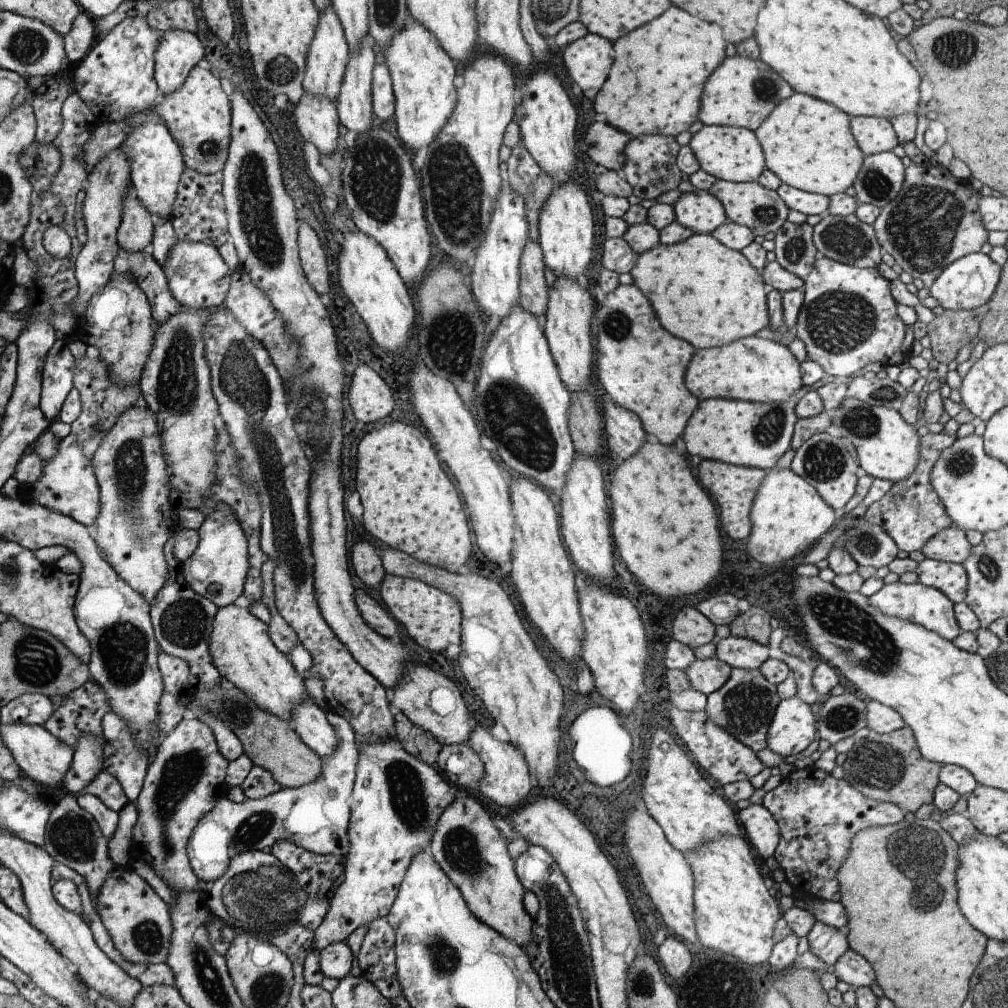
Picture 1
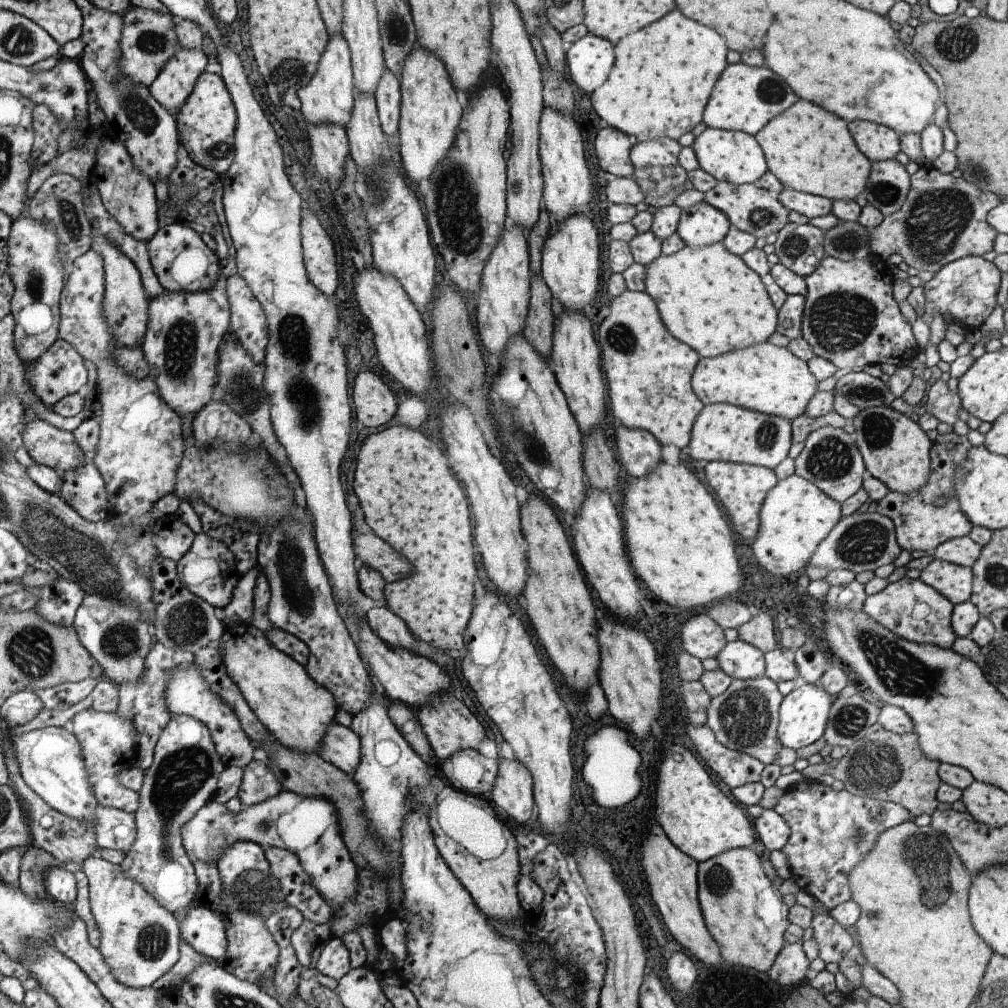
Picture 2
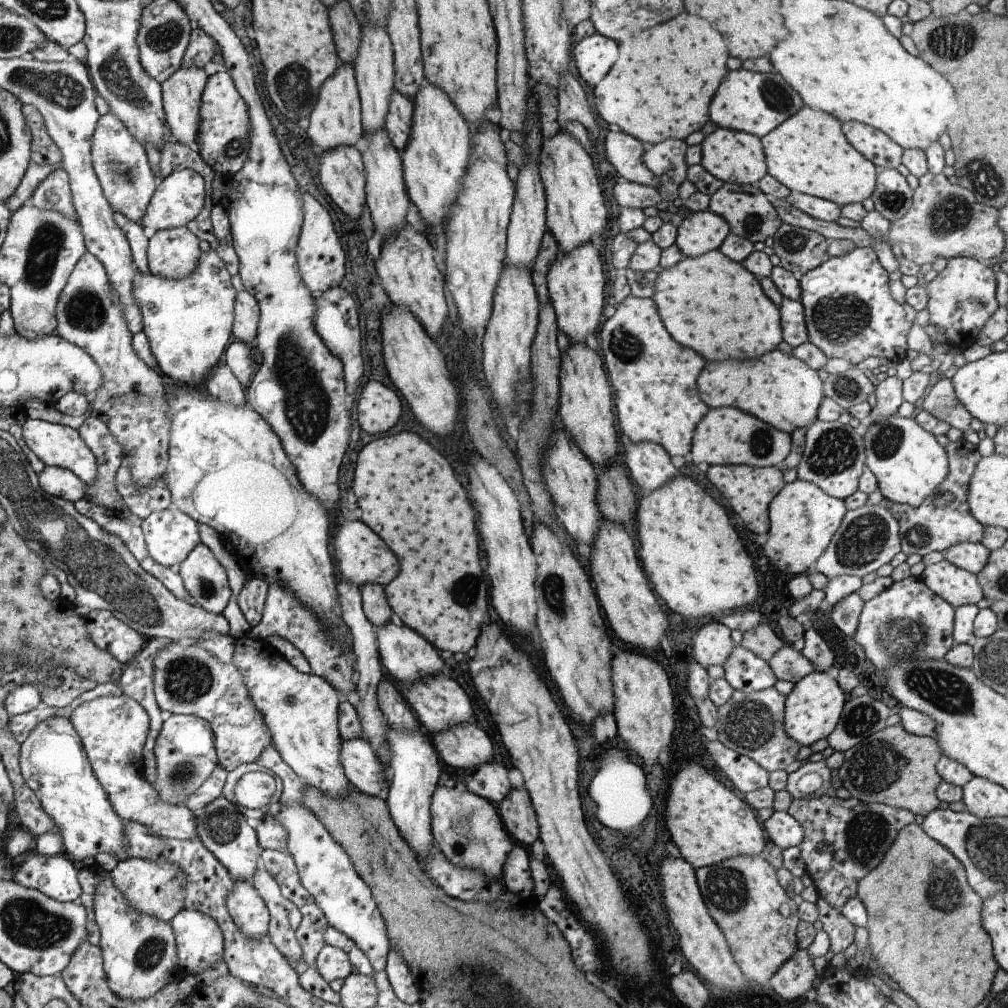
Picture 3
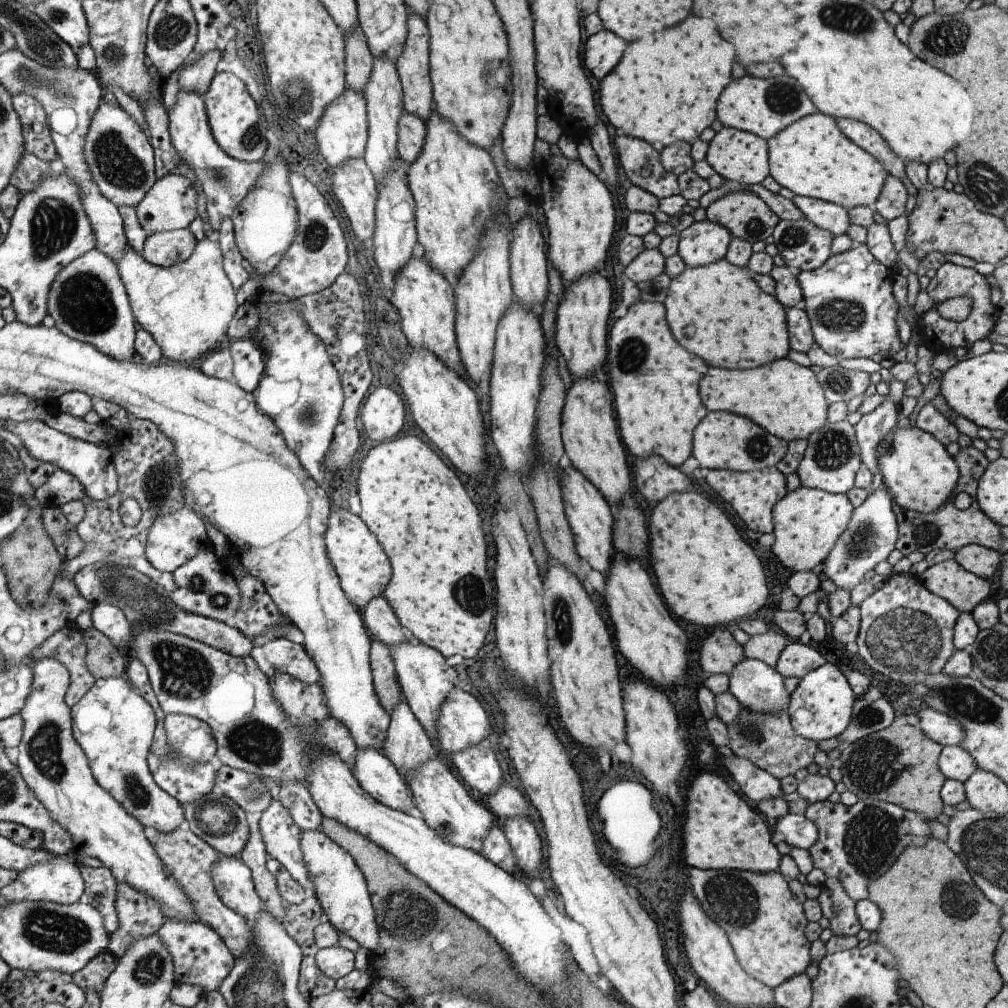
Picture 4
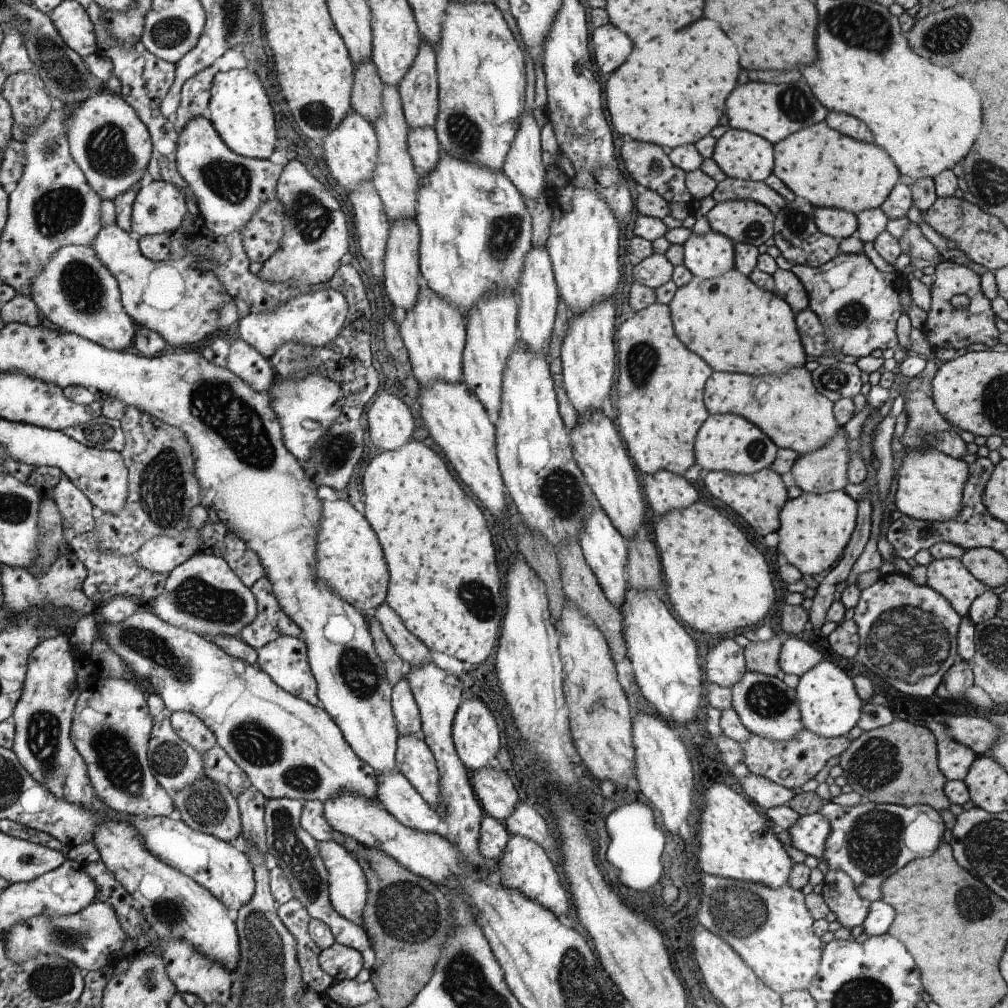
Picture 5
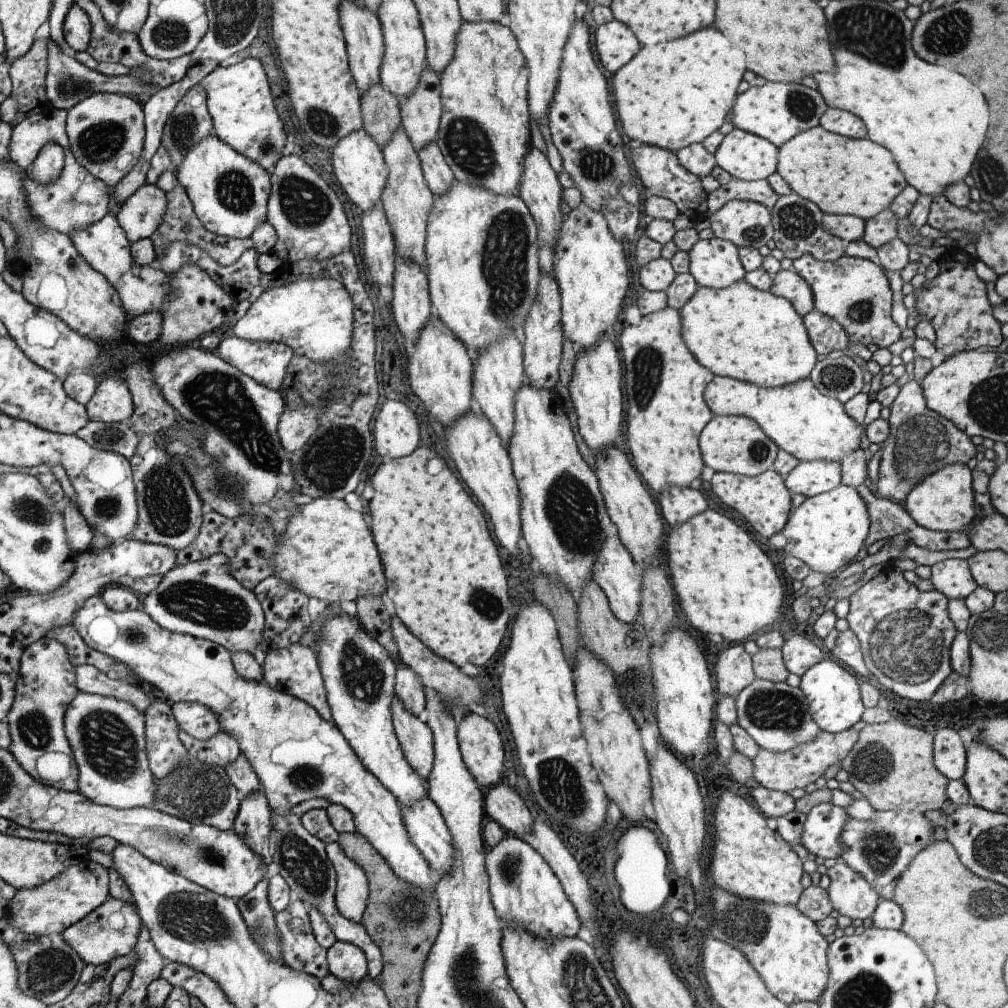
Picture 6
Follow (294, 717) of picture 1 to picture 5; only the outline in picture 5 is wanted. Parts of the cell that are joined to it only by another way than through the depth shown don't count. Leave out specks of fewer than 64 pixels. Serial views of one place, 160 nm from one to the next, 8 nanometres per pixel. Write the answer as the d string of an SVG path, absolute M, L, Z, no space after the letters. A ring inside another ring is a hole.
M398 771L390 774L378 775L381 786L379 787L378 802L394 816L406 828L426 832L426 834L438 834L438 825L442 820L440 814L422 798L416 788Z

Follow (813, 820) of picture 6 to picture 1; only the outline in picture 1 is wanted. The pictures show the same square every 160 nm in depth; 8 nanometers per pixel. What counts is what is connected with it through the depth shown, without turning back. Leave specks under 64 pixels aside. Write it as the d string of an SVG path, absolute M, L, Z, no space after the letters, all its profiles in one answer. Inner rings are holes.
M751 804L745 809L737 810L743 835L752 844L762 858L773 856L779 843L779 828L770 811L759 804Z

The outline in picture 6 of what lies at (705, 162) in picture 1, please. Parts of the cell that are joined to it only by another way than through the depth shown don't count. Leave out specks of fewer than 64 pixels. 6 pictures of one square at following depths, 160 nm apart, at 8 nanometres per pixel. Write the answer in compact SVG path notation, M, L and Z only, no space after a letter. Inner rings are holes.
M733 129L714 154L718 167L745 181L767 179L777 172L779 147L761 136Z

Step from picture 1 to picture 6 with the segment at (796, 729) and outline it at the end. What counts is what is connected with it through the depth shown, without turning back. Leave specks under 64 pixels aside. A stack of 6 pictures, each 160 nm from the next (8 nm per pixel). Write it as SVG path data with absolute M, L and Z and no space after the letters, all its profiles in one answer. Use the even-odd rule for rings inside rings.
M824 658L811 666L801 676L799 687L806 697L811 717L821 730L838 734L850 729L864 714L865 706L860 694L859 680L846 668L842 668L836 658Z

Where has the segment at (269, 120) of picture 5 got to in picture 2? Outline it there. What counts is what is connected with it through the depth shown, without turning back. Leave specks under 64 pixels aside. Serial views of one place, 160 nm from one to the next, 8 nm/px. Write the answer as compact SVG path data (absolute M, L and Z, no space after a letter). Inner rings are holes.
M214 70L202 73L192 94L177 113L181 141L190 158L201 167L220 175L228 172L234 160L237 111L222 74L215 74Z

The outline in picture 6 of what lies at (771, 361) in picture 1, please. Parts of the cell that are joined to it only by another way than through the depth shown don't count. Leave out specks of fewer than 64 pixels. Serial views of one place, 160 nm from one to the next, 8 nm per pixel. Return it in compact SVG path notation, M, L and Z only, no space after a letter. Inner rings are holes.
M715 375L706 385L703 395L714 415L744 415L751 418L780 449L799 461L841 462L854 449L866 445L864 424L850 418L839 400L823 395L809 376L772 388Z

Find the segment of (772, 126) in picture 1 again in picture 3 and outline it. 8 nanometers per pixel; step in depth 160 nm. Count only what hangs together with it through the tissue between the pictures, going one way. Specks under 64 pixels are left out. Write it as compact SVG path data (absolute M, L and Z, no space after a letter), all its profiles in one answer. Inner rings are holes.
M804 105L796 114L761 137L768 174L791 191L826 199L840 207L848 203L861 203L865 198L870 198L875 189L878 167L848 142L842 125L843 122L835 116Z

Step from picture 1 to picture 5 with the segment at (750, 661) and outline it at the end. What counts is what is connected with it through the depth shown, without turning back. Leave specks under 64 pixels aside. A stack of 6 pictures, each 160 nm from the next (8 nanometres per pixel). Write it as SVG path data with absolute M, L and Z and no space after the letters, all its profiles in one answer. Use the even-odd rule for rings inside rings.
M748 671L744 678L731 689L733 710L738 714L746 729L760 738L774 742L786 742L804 730L802 716L796 699L797 691L789 688L782 677Z

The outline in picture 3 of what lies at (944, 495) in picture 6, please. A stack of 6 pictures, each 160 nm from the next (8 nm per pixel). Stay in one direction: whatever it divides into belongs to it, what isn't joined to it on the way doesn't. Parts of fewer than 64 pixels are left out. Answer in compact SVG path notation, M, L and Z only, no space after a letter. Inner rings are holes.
M897 413L873 420L863 428L865 464L877 478L880 492L891 502L920 506L925 498L934 497L945 481L949 469L948 455L933 434L926 432L915 418Z

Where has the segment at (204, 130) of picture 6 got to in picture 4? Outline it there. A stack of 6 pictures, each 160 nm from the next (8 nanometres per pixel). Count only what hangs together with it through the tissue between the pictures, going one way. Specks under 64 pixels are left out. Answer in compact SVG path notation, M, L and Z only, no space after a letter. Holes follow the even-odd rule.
M213 50L206 53L205 56L198 57L196 61L184 65L179 70L181 88L187 91L199 92L204 96L212 78L214 78L216 64L220 59L221 52Z

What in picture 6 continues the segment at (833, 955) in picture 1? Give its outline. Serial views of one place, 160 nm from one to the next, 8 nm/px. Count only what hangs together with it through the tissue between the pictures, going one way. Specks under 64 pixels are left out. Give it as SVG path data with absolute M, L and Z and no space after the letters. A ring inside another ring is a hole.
M840 858L834 866L827 870L827 875L830 878L830 885L827 891L834 910L838 910L839 914L848 916L852 920L864 920L864 918L872 916L877 904L881 900L881 896L860 873L852 870Z

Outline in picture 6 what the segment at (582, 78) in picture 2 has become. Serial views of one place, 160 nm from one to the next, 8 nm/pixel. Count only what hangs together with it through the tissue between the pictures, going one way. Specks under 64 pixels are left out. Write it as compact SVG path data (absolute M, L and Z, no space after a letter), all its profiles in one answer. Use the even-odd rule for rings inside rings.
M614 18L610 22L598 25L594 42L599 61L612 74L630 62L632 56L642 47L626 23Z

